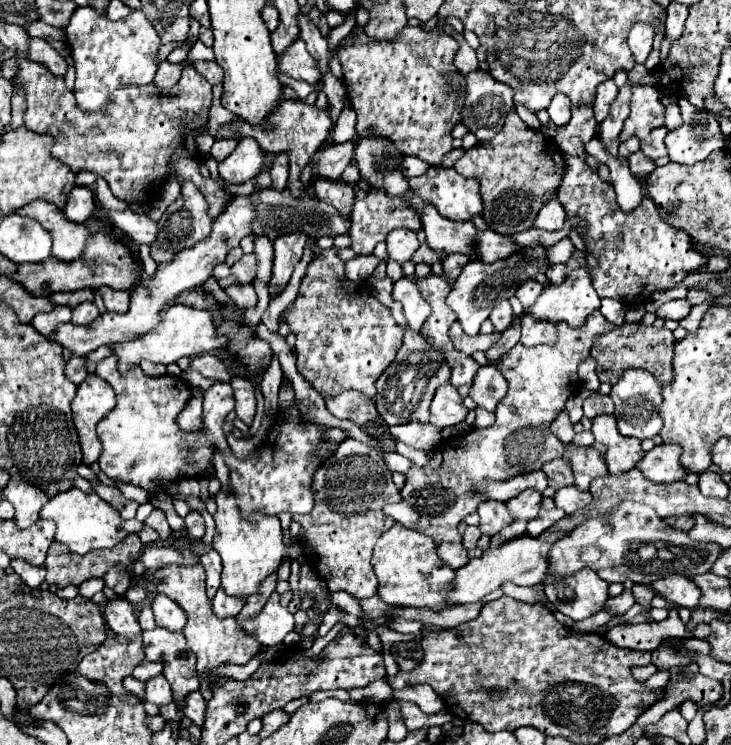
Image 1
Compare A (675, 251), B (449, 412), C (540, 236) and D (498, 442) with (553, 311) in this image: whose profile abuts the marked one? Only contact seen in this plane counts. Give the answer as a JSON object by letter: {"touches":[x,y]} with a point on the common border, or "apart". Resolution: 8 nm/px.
{"A":{"touches":[589,275]},"B":"apart","C":"apart","D":{"touches":[576,327]}}

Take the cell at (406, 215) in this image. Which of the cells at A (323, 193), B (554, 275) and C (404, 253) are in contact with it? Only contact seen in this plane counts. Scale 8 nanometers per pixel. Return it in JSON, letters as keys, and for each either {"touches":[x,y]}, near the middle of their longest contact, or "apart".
{"A":{"touches":[352,209]},"B":"apart","C":{"touches":[399,228]}}

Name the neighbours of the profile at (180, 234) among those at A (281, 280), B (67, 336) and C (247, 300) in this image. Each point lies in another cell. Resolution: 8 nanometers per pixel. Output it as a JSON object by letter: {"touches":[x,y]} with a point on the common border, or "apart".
{"A":"apart","B":{"touches":[189,247]},"C":"apart"}

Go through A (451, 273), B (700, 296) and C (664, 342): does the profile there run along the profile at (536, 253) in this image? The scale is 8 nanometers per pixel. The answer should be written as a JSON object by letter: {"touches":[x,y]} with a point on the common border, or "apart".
{"A":{"touches":[461,271]},"B":"apart","C":"apart"}

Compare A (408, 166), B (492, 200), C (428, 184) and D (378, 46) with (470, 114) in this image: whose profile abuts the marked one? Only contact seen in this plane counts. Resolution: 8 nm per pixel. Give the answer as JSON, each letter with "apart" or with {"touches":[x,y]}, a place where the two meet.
{"A":"apart","B":{"touches":[499,130]},"C":"apart","D":{"touches":[464,98]}}

